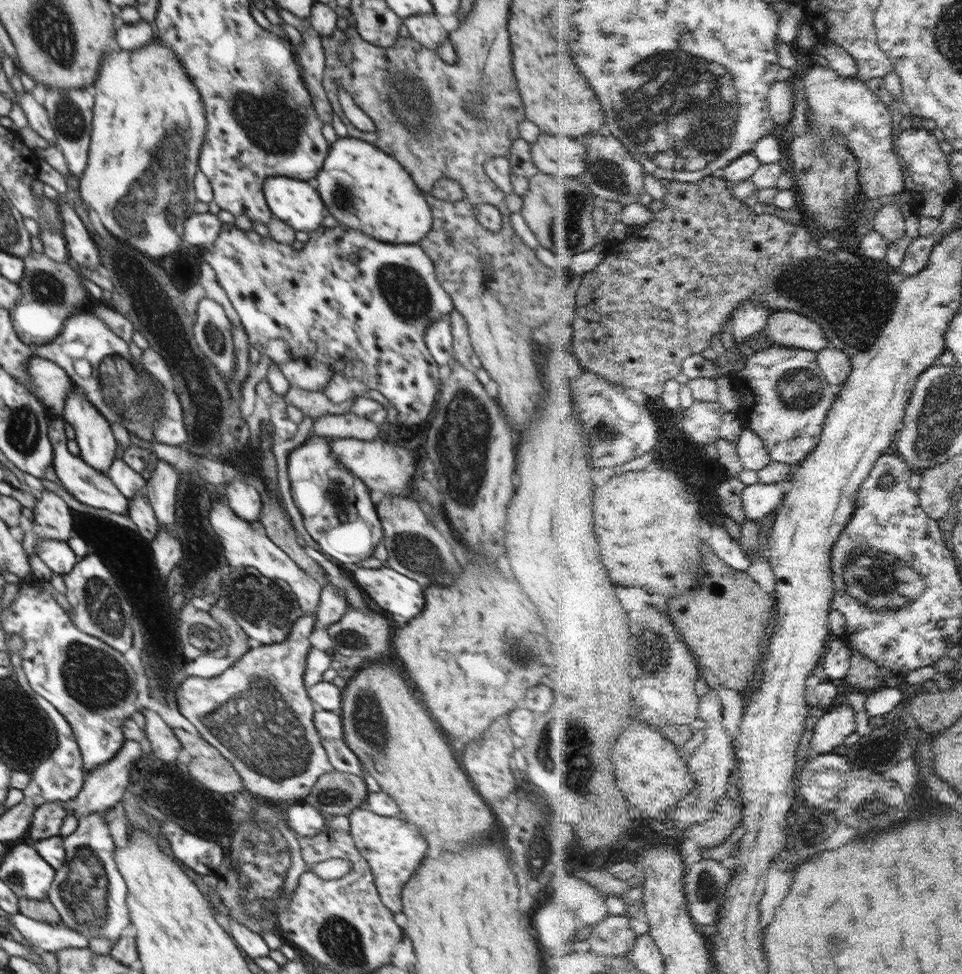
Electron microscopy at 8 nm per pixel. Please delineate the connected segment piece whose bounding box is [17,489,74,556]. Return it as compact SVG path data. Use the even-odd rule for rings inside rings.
M48 489L40 492L33 510L35 521L17 532L25 553L36 555L34 548L42 540L67 542L74 533L70 511L71 508L57 493Z

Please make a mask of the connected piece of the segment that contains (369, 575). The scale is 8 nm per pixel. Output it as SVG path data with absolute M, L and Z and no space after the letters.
M353 568L356 584L369 602L399 623L416 618L424 608L424 588L390 569Z

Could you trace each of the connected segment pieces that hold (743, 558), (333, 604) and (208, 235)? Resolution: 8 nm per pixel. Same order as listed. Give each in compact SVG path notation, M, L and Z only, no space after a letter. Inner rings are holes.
M726 525L712 526L713 535L710 544L712 544L714 551L721 556L721 558L734 567L742 571L748 571L752 566L753 560L751 556L744 551L741 540L734 540L728 532Z
M338 583L323 586L320 603L315 612L316 628L328 628L331 624L342 619L342 616L350 610L351 606L346 600L346 594L338 592L340 587L343 586Z
M209 212L204 214L192 213L183 224L182 238L185 245L198 246L202 244L209 248L218 238L222 223L217 214Z

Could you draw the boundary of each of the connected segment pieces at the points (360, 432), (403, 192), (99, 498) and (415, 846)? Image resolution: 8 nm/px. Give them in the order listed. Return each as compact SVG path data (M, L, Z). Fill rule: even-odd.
M323 414L313 422L314 431L318 436L339 438L355 438L371 441L378 438L381 424L372 422L355 414Z
M336 140L315 178L318 180L315 190L320 194L322 204L326 204L326 212L338 222L356 231L366 232L376 240L414 244L423 240L426 232L432 228L430 206L410 174L392 156L380 152L376 146L364 140Z
M49 416L48 438L52 443L53 448L53 465L64 486L79 502L84 503L90 507L101 508L114 512L114 514L129 514L129 498L126 498L116 485L107 477L103 475L98 469L92 468L89 464L84 462L82 457L70 454L67 449L67 442L69 439L65 435L65 420L62 416Z
M364 805L354 809L348 818L349 833L362 858L365 858L370 865L381 901L392 912L403 912L401 894L405 884L410 880L410 876L417 871L425 858L428 848L425 837L414 825L410 825L400 816L380 816Z

